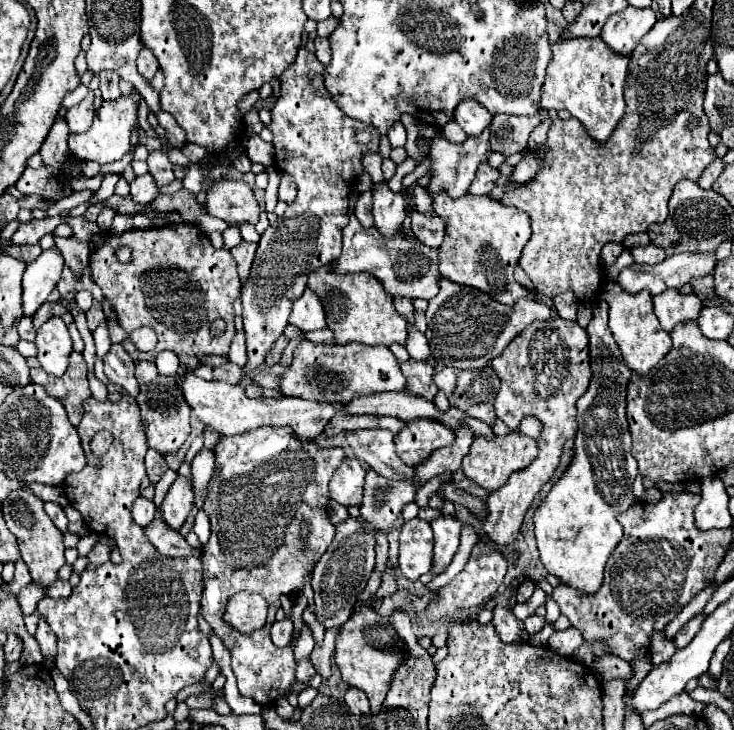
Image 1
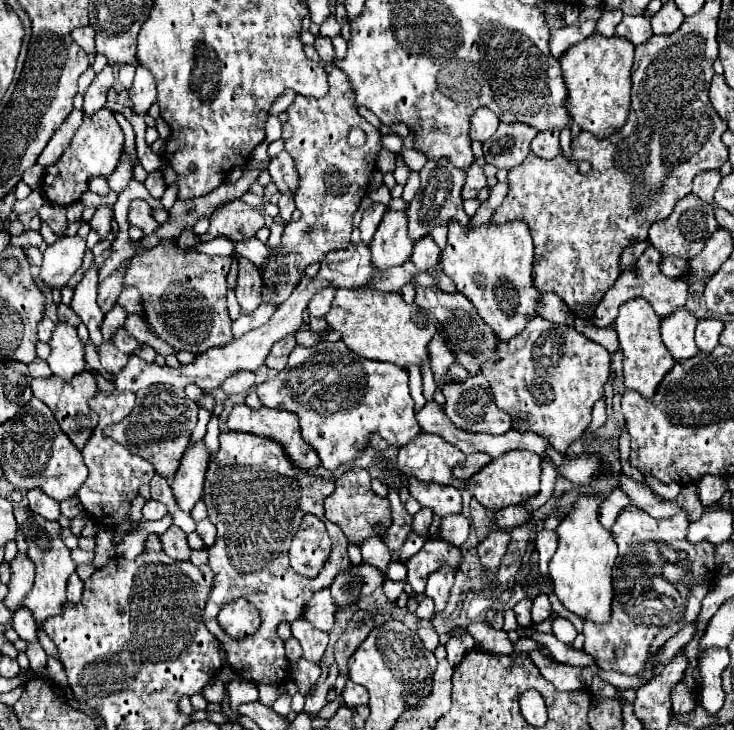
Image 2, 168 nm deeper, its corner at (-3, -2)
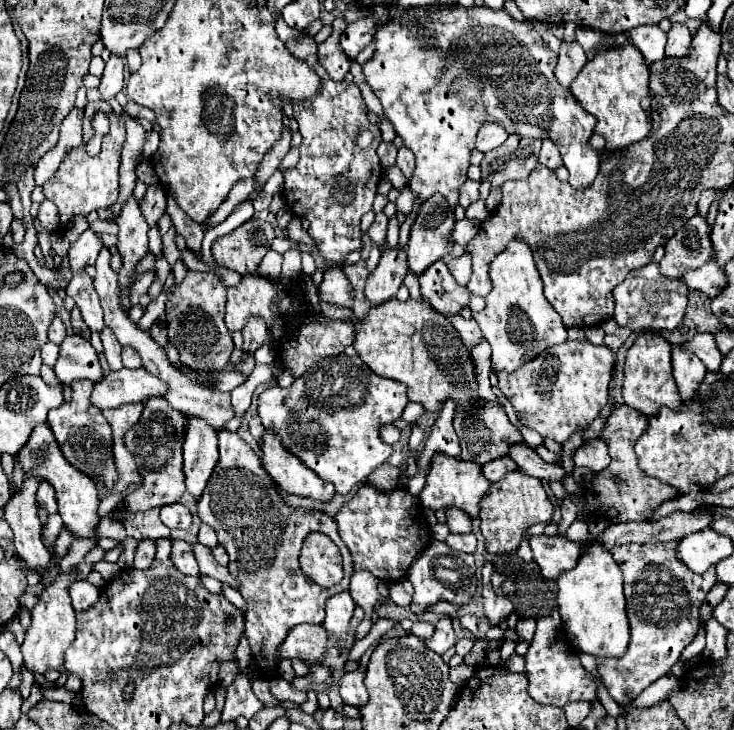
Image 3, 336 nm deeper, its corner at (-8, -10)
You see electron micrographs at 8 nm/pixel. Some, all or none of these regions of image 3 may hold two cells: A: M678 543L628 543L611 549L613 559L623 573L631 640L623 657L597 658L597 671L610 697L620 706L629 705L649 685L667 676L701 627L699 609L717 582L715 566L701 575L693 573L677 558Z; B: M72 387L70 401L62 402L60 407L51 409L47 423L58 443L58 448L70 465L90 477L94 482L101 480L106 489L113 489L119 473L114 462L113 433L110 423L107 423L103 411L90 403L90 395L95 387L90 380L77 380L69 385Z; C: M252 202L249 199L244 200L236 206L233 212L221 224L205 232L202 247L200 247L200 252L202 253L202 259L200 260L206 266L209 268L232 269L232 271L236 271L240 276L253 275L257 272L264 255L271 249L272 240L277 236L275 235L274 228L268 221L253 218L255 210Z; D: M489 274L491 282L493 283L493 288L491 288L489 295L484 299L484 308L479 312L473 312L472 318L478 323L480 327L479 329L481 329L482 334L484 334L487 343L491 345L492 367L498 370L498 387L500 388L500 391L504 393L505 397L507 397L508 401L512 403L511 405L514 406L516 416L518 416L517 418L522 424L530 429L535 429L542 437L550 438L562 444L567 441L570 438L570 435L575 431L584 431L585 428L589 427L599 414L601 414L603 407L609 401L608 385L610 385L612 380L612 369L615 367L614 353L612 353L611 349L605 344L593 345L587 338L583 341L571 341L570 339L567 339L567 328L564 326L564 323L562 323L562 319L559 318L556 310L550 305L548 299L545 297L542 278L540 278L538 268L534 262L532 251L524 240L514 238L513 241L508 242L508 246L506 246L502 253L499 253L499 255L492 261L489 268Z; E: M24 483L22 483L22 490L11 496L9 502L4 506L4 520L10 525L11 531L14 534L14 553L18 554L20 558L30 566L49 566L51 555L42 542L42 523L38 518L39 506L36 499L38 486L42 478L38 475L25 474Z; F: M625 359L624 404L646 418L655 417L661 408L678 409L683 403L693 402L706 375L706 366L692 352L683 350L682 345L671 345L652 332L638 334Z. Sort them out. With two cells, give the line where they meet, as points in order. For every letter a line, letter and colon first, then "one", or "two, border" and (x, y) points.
A: one
B: one
C: two, border (252, 218), (249, 218), (226, 234), (218, 236), (210, 246), (211, 256), (226, 268)
D: two, border (567, 340), (550, 346), (543, 353), (537, 354), (512, 372), (498, 370)
E: one
F: two, border (672, 345), (670, 355), (673, 381), (683, 402)

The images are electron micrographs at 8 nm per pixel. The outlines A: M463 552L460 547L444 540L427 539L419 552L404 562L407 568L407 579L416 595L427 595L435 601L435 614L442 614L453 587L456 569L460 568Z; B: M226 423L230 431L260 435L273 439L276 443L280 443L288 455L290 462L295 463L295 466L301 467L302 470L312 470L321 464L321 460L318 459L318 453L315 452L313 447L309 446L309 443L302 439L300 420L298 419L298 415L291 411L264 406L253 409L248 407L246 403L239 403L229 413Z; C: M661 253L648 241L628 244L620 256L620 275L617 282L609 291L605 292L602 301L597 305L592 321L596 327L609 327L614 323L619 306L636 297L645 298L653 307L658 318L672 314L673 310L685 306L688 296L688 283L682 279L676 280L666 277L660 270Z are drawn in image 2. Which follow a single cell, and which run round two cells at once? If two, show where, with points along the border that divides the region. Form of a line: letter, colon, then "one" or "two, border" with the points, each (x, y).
A: two, border (455, 569), (447, 562), (438, 569), (435, 569), (426, 579), (424, 593)
B: one
C: two, border (649, 244), (631, 268), (620, 272)

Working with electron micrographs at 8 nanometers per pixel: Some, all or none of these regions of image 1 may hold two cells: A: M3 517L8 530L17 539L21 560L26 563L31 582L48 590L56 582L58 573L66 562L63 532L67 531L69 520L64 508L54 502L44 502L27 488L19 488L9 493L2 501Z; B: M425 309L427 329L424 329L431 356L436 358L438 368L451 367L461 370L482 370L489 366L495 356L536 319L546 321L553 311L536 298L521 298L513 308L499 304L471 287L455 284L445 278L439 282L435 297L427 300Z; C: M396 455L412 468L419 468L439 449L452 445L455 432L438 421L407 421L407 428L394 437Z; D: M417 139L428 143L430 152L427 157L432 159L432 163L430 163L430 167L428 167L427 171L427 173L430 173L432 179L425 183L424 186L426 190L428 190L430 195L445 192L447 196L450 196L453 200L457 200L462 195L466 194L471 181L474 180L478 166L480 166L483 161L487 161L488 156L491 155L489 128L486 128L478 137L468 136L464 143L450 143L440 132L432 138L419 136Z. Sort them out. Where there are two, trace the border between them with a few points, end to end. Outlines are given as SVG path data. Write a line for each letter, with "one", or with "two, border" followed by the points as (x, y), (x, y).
A: two, border (45, 502), (43, 511), (63, 531)
B: one
C: one
D: one

